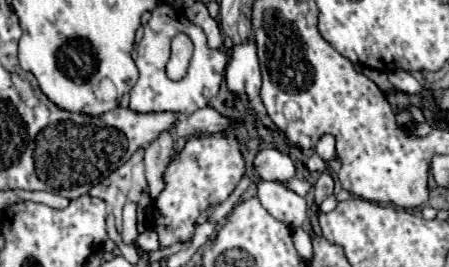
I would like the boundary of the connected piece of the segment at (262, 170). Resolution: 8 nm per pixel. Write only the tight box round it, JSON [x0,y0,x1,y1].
[253,149,295,181]

